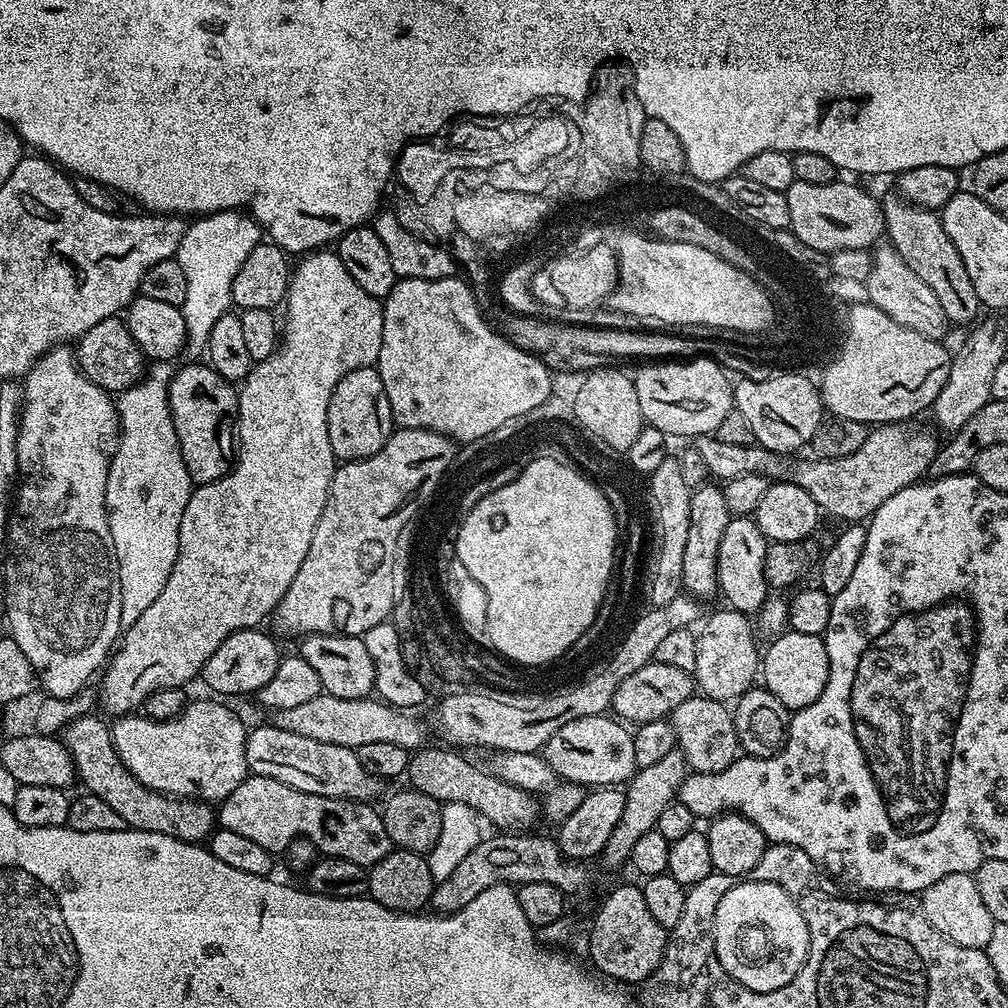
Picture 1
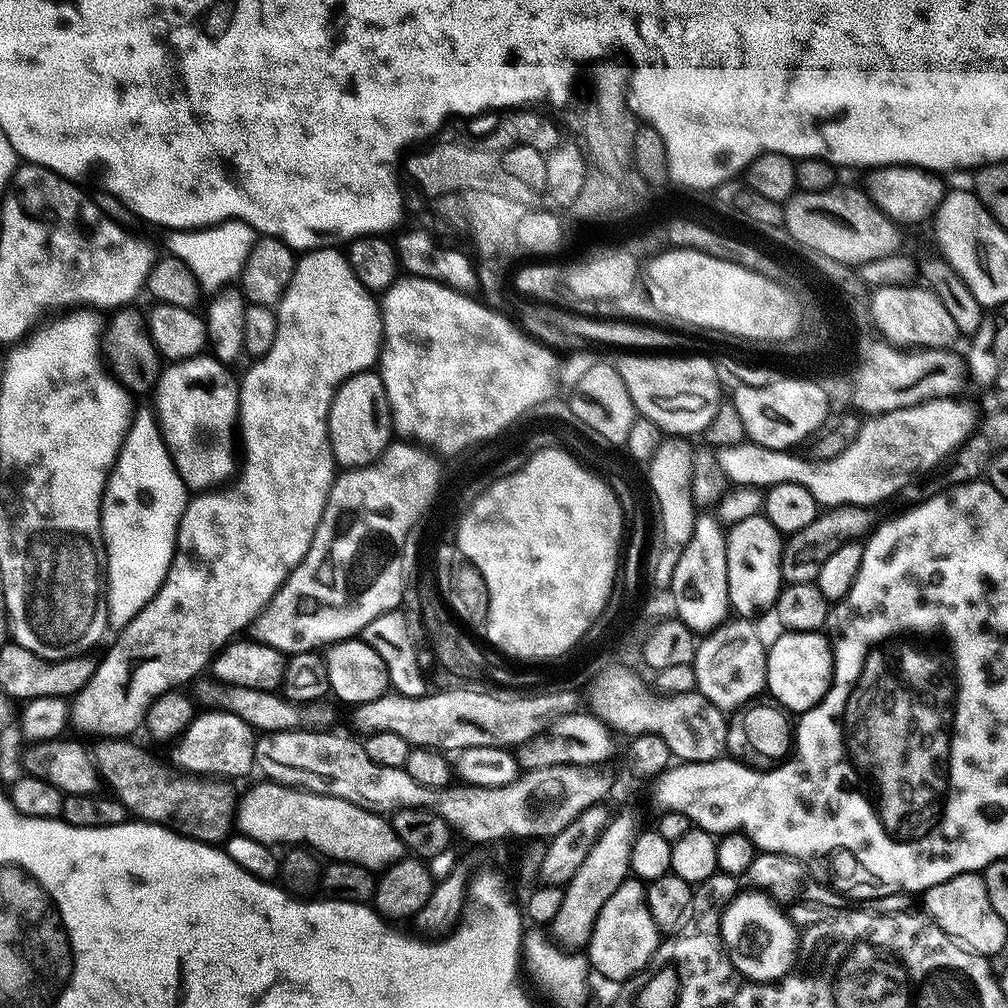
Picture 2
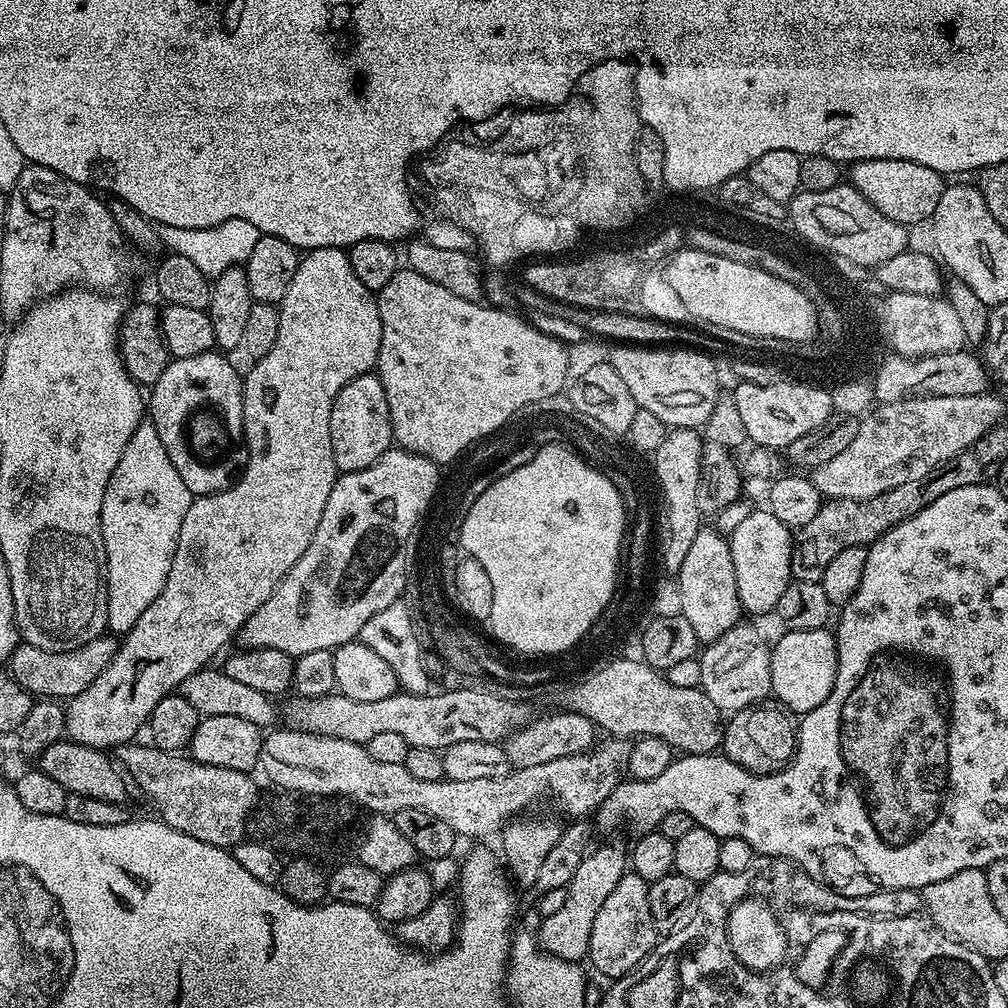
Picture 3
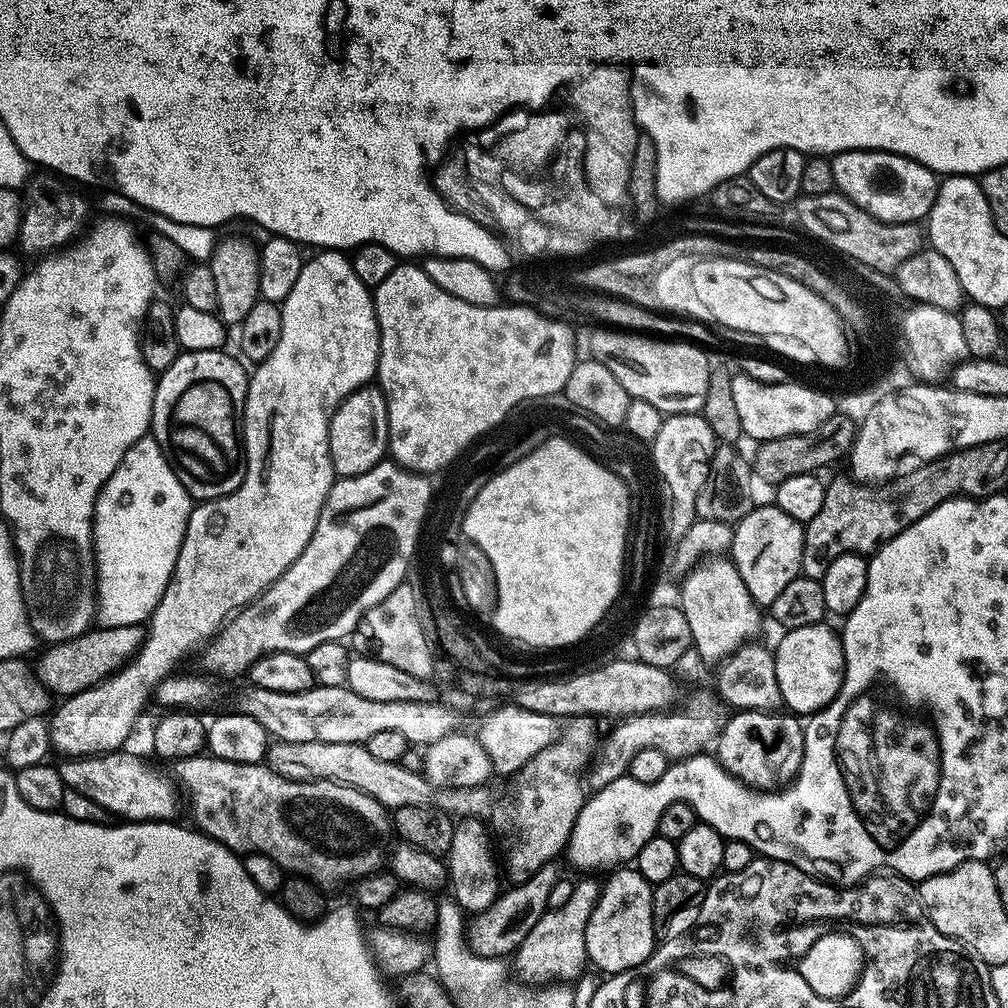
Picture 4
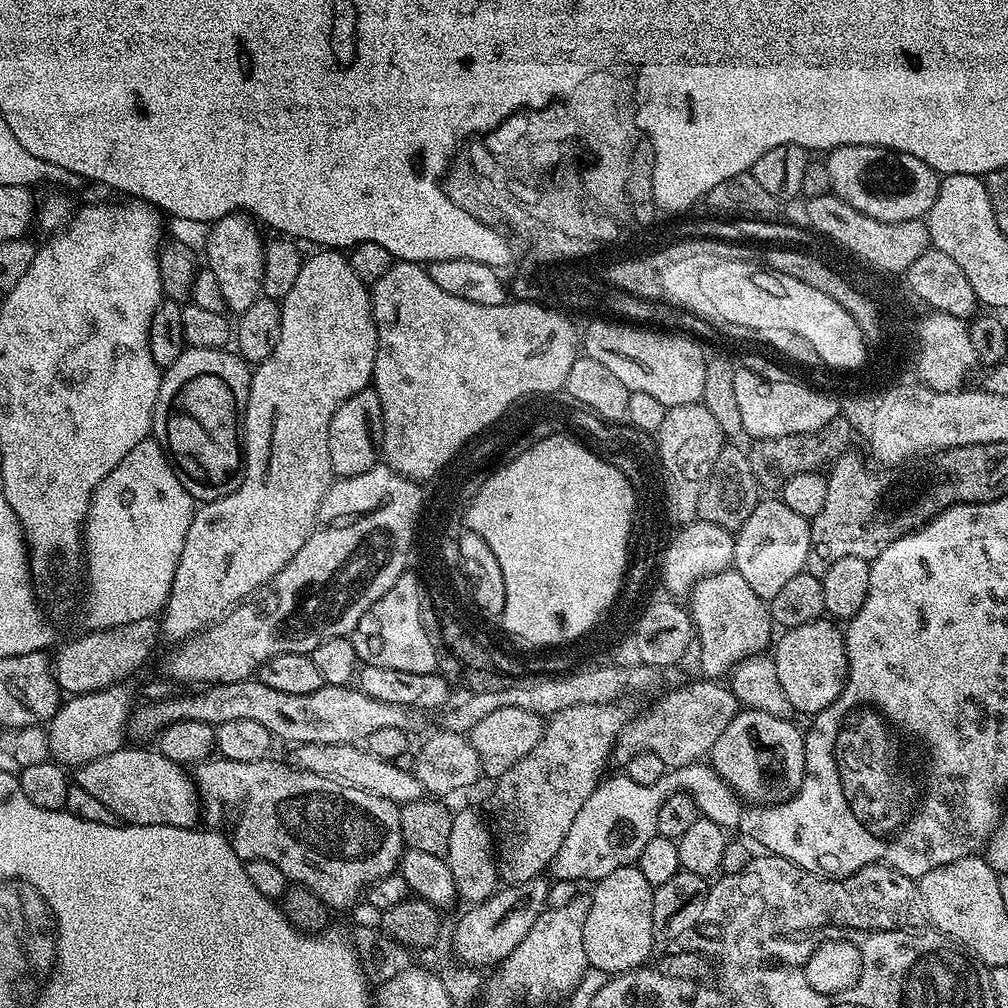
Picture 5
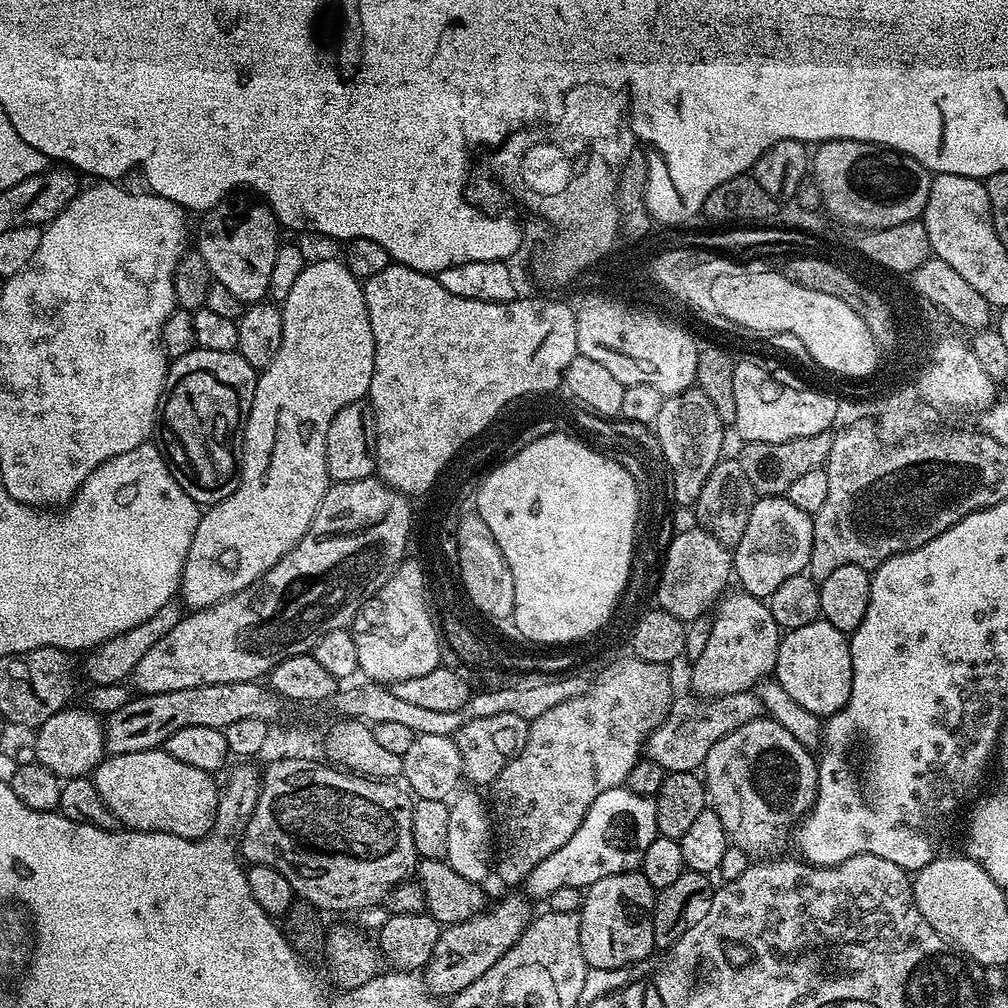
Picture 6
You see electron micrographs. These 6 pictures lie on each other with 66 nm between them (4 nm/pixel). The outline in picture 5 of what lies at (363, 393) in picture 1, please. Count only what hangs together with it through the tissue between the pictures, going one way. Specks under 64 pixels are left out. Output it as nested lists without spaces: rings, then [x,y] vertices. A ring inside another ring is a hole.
[[[369,386],[363,388],[358,394],[346,398],[346,402],[342,402],[338,410],[334,410],[334,418],[330,418],[328,453],[333,477],[343,478],[366,474],[372,468],[377,467],[382,456],[383,442],[382,402],[378,398],[375,387]]]

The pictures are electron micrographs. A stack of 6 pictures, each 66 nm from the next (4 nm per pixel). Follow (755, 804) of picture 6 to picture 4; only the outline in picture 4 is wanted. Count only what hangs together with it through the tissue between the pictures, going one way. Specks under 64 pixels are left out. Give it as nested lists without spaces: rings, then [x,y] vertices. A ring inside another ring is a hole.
[[[740,710],[729,715],[724,722],[724,728],[714,745],[714,755],[720,765],[732,776],[736,776],[757,790],[776,790],[789,783],[804,757],[804,724],[796,714],[785,714],[780,710]]]

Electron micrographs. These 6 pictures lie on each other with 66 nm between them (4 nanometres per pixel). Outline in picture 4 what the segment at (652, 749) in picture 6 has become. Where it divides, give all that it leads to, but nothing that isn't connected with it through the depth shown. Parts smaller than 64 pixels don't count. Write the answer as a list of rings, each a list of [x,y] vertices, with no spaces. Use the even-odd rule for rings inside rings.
[[[715,695],[702,697],[689,712],[676,711],[644,712],[641,716],[621,719],[617,723],[620,725],[601,744],[599,741],[598,751],[591,761],[592,769],[588,772],[587,787],[595,790],[610,786],[610,782],[625,776],[634,754],[638,754],[638,750],[643,748],[662,750],[669,761],[675,762],[685,760],[688,756],[699,756],[715,745],[726,719],[725,705]]]

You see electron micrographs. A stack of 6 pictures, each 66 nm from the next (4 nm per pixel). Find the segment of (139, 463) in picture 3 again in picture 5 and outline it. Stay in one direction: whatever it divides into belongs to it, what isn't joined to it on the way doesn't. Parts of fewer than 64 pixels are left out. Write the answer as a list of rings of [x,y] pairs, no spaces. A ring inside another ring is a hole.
[[[155,438],[138,442],[138,446],[134,446],[134,450],[130,450],[130,454],[126,454],[126,458],[122,458],[122,462],[118,462],[118,466],[114,466],[114,470],[110,470],[110,474],[106,474],[106,478],[98,485],[92,496],[86,521],[86,596],[88,592],[87,627],[89,629],[113,628],[122,626],[126,622],[138,622],[138,618],[150,618],[163,613],[164,604],[168,601],[170,594],[170,586],[174,582],[178,558],[182,554],[182,546],[186,542],[186,530],[190,530],[193,511],[192,495],[185,490],[182,482],[178,482],[166,454],[160,449],[160,443]]]

